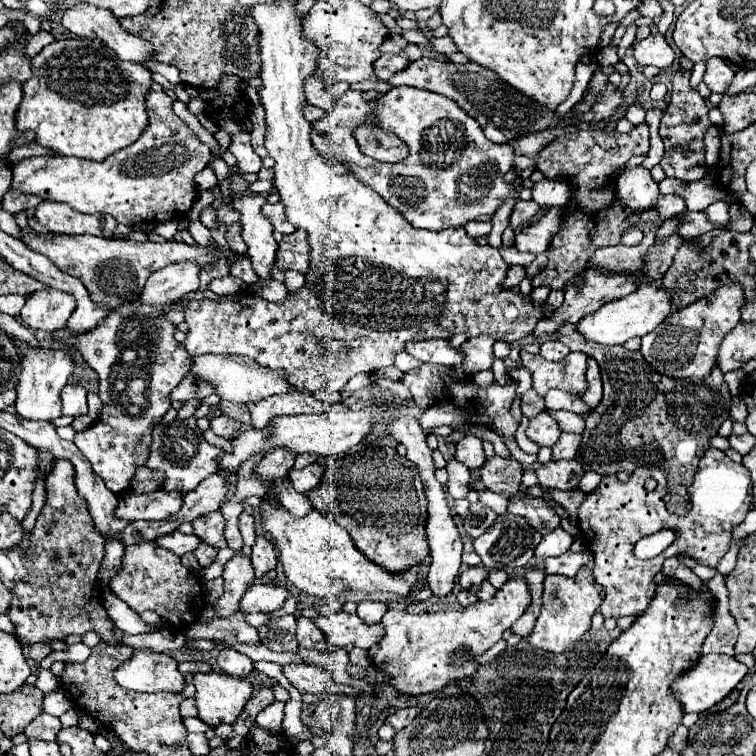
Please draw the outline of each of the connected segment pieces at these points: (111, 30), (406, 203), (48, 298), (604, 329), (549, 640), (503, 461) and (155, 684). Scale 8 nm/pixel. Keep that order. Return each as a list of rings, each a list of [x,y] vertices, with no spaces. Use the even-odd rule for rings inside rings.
[[[75,2],[71,4],[65,12],[63,12],[63,18],[61,18],[61,24],[75,36],[79,38],[99,38],[101,42],[105,42],[105,46],[113,48],[115,54],[121,58],[121,60],[127,60],[127,62],[135,62],[135,64],[141,64],[141,66],[147,66],[149,60],[153,60],[153,46],[135,36],[135,34],[129,34],[117,18],[113,18],[113,14],[109,14],[109,10],[103,10],[103,8],[97,8],[97,6],[89,6],[89,4],[81,4],[81,2]]]
[[[393,88],[385,92],[379,100],[375,102],[365,102],[363,94],[357,90],[347,90],[343,96],[337,98],[333,110],[313,122],[313,132],[311,132],[313,148],[331,162],[341,162],[349,164],[351,172],[369,188],[373,188],[389,206],[399,210],[407,222],[411,222],[415,228],[425,228],[425,230],[441,230],[441,228],[457,228],[465,226],[469,220],[481,216],[481,214],[493,214],[507,198],[509,192],[515,190],[513,184],[507,184],[503,180],[503,174],[511,170],[515,150],[511,144],[493,144],[485,138],[481,126],[477,126],[477,120],[465,114],[453,100],[435,94],[435,92],[425,92],[419,88]],[[369,110],[375,112],[377,122],[385,126],[385,130],[393,130],[407,146],[409,146],[409,158],[399,164],[377,164],[373,158],[361,154],[357,140],[353,138],[353,130],[367,120]]]
[[[39,290],[27,296],[27,302],[21,310],[21,322],[31,330],[55,332],[67,326],[69,316],[75,310],[75,298],[61,290]]]
[[[641,284],[641,288],[635,290],[633,294],[619,298],[619,300],[611,300],[611,302],[603,304],[597,312],[587,314],[579,322],[577,330],[587,340],[593,340],[599,344],[625,344],[633,336],[641,338],[641,336],[653,332],[671,314],[671,310],[673,310],[673,304],[671,304],[669,290],[665,290],[663,286],[657,286],[657,284]]]
[[[583,566],[577,576],[559,580],[559,576],[545,578],[545,594],[543,594],[543,610],[537,618],[533,632],[529,634],[529,644],[547,652],[563,652],[571,642],[579,640],[591,628],[591,616],[601,606],[601,590],[593,580],[591,566]]]
[[[493,456],[481,466],[481,478],[487,490],[501,496],[513,496],[519,492],[523,466],[515,458]]]
[[[137,648],[129,658],[129,678],[115,682],[135,692],[181,692],[185,678],[177,670],[177,660],[169,654]]]

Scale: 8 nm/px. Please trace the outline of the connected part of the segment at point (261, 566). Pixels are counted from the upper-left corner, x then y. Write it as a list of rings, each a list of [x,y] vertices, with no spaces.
[[[257,536],[257,542],[253,546],[253,552],[251,552],[251,564],[253,564],[253,570],[255,570],[255,578],[261,580],[267,576],[269,570],[275,568],[277,564],[277,554],[275,554],[275,548],[269,540],[265,540],[263,536]]]

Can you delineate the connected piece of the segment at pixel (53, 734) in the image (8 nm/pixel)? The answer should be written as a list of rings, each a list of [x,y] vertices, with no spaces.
[[[41,712],[41,714],[25,728],[25,736],[27,736],[27,740],[55,742],[59,730],[61,730],[59,718],[51,716],[51,714],[47,714],[47,712]]]

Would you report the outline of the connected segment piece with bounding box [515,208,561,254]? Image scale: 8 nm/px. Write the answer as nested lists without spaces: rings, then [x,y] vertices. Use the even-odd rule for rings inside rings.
[[[549,208],[549,212],[527,230],[521,230],[515,236],[515,248],[519,252],[541,254],[549,248],[553,234],[557,234],[557,226],[561,226],[561,208]]]

